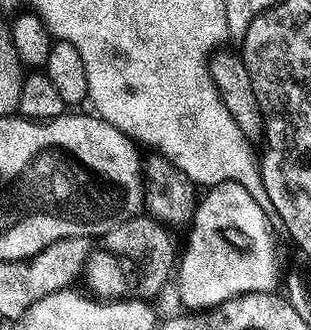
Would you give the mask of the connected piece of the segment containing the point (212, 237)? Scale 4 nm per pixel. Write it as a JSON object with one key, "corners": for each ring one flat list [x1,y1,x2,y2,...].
{"corners":[[223,182,217,186,209,186,197,201,196,212,192,215,188,234,188,247,183,247,178,258,178,278,180,274,180,298,187,309,199,312,222,304,240,294,254,292,272,292,276,287,276,242,272,239,273,223,258,208,258,200,242,188,237,182]]}

